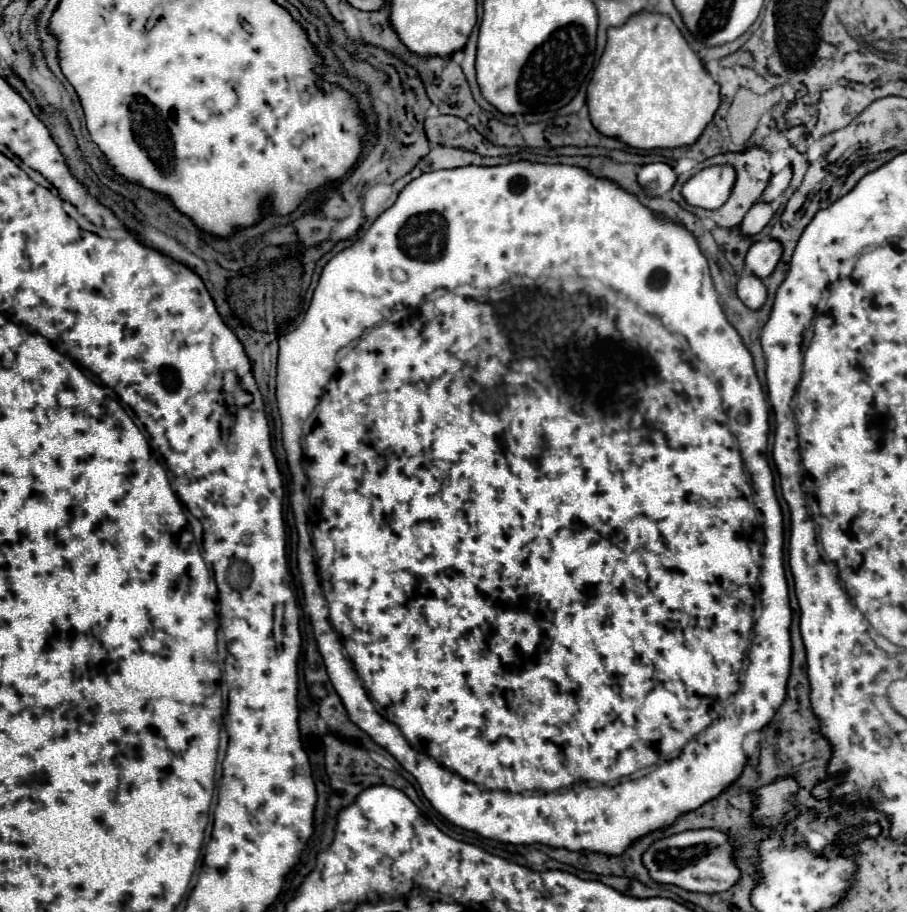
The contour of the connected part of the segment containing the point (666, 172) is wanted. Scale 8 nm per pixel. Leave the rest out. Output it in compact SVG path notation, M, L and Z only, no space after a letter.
M650 163L640 169L638 183L652 197L662 197L664 193L668 193L674 187L676 177L678 177L676 171L668 163Z

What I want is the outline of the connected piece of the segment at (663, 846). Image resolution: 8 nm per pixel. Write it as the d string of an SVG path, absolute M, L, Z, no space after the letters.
M720 829L684 831L660 839L642 855L642 861L654 881L672 883L686 891L720 893L732 889L740 881L740 869L734 865L734 845L730 843L728 833Z

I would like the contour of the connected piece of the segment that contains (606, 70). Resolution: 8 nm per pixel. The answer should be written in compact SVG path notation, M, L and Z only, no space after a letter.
M638 11L624 27L608 29L606 49L586 97L594 127L636 149L674 149L694 143L720 105L720 87L668 15Z

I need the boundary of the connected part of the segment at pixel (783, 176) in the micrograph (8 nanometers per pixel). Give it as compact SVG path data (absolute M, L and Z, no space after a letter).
M788 165L788 167L784 167L780 173L776 173L776 175L770 179L768 187L764 189L762 199L764 199L764 201L774 201L774 199L790 185L790 179L792 179L792 167Z

